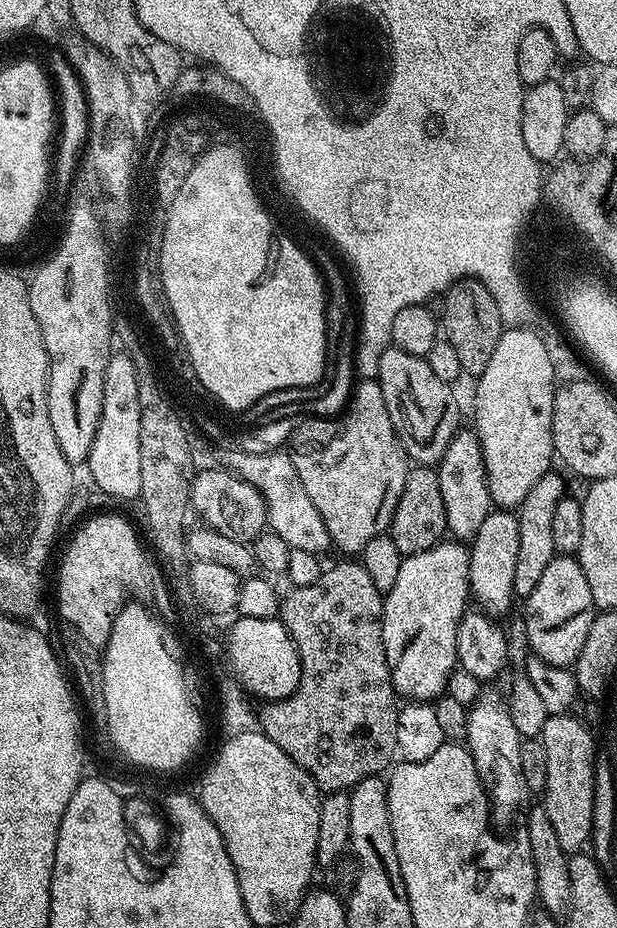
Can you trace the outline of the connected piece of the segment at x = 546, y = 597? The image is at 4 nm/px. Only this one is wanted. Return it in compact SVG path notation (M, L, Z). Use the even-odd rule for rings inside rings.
M572 554L553 556L550 566L546 566L538 586L523 601L524 636L528 639L531 655L542 658L554 666L567 668L575 665L586 634L590 634L592 619L598 611L590 594L586 574L582 574L579 559Z

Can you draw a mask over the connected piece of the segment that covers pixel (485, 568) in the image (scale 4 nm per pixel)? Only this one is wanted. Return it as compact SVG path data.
M493 510L482 522L478 534L470 542L470 578L468 586L479 609L493 618L501 618L514 601L514 566L518 563L520 518L512 510Z

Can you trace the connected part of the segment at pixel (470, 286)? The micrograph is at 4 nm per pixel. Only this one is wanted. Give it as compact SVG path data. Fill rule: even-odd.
M465 278L453 284L443 293L444 316L442 312L442 332L458 353L458 362L462 362L462 373L465 377L480 377L490 363L490 357L498 346L498 338L502 338L506 327L502 314L498 314L498 302L494 302L494 294L486 290L480 280Z

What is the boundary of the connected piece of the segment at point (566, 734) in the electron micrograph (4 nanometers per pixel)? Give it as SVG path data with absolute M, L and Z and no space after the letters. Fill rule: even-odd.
M569 714L549 716L538 737L546 750L546 786L542 793L542 806L554 825L554 834L558 834L558 846L569 854L579 853L583 849L580 847L592 839L598 747L586 725L584 720Z

